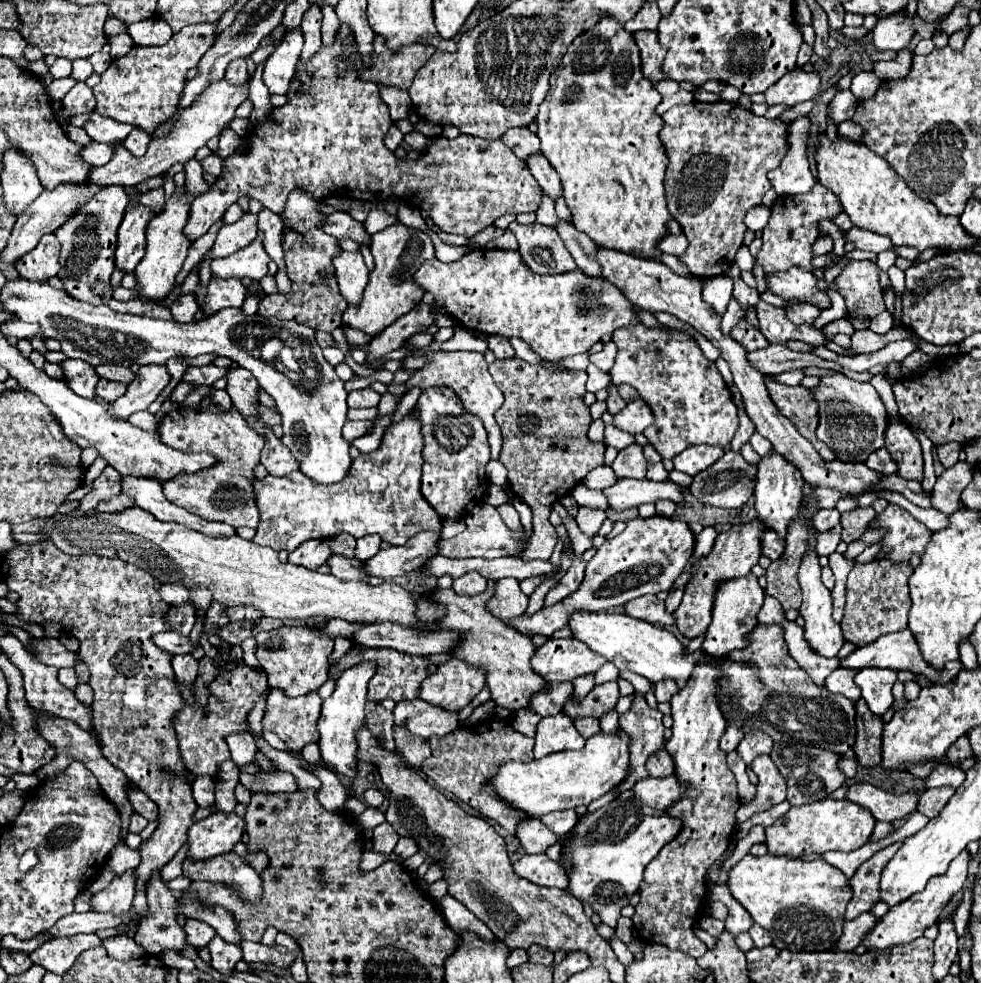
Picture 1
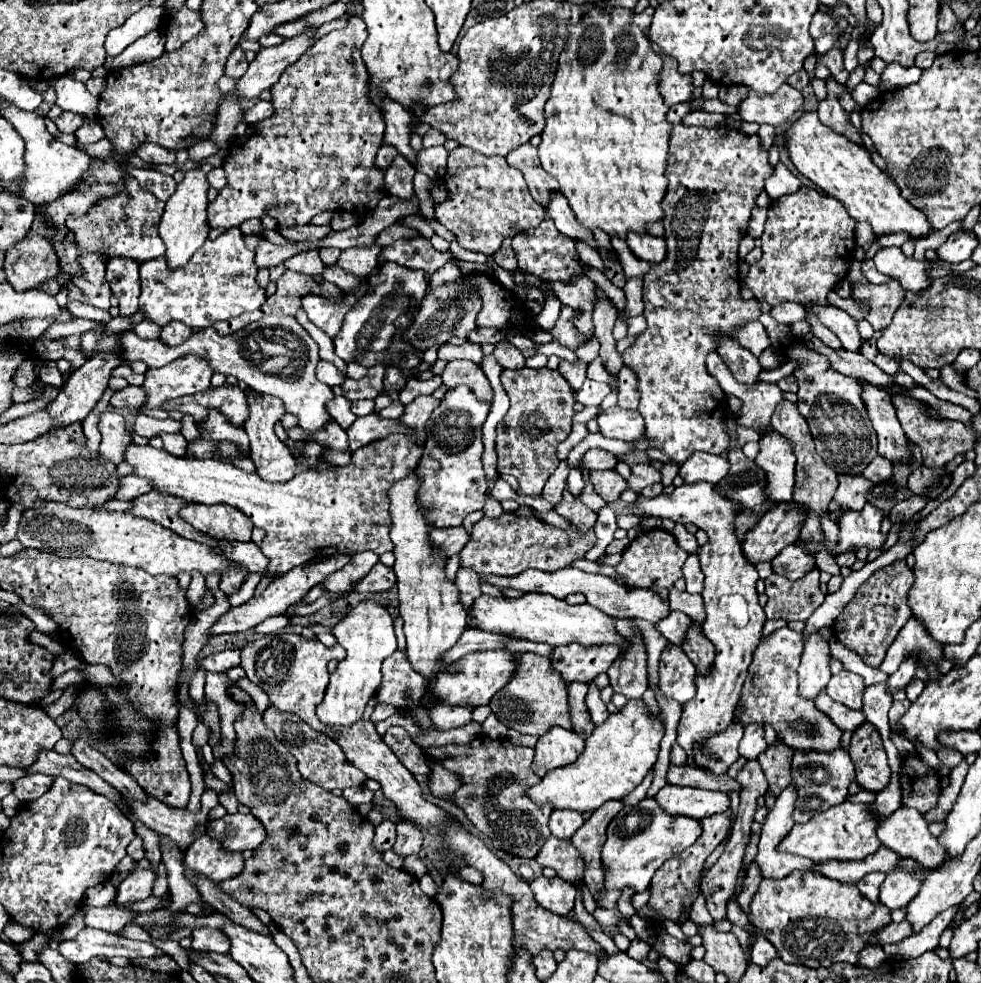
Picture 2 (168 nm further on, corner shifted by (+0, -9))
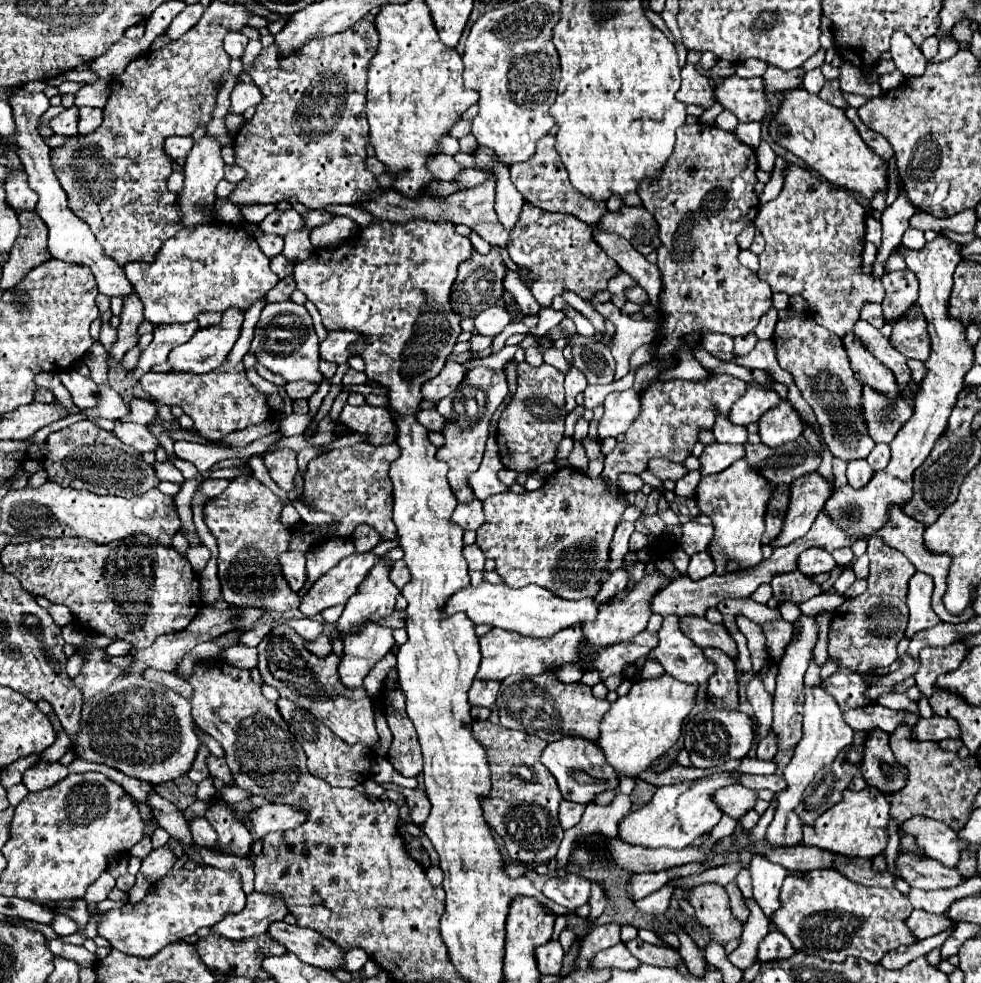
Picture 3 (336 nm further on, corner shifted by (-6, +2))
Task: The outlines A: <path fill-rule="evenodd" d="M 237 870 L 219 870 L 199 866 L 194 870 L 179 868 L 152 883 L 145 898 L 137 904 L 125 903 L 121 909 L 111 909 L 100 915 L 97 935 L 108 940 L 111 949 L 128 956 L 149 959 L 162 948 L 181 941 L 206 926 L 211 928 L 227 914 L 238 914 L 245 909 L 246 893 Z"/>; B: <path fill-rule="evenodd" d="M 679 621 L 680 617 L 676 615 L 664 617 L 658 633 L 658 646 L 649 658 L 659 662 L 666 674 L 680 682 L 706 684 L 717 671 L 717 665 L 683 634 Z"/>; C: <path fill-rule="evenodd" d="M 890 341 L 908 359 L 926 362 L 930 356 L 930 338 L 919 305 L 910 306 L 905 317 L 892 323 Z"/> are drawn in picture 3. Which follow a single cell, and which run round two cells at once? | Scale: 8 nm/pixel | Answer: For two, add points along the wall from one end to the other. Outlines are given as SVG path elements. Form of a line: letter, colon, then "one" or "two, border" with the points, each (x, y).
A: one
B: one
C: one

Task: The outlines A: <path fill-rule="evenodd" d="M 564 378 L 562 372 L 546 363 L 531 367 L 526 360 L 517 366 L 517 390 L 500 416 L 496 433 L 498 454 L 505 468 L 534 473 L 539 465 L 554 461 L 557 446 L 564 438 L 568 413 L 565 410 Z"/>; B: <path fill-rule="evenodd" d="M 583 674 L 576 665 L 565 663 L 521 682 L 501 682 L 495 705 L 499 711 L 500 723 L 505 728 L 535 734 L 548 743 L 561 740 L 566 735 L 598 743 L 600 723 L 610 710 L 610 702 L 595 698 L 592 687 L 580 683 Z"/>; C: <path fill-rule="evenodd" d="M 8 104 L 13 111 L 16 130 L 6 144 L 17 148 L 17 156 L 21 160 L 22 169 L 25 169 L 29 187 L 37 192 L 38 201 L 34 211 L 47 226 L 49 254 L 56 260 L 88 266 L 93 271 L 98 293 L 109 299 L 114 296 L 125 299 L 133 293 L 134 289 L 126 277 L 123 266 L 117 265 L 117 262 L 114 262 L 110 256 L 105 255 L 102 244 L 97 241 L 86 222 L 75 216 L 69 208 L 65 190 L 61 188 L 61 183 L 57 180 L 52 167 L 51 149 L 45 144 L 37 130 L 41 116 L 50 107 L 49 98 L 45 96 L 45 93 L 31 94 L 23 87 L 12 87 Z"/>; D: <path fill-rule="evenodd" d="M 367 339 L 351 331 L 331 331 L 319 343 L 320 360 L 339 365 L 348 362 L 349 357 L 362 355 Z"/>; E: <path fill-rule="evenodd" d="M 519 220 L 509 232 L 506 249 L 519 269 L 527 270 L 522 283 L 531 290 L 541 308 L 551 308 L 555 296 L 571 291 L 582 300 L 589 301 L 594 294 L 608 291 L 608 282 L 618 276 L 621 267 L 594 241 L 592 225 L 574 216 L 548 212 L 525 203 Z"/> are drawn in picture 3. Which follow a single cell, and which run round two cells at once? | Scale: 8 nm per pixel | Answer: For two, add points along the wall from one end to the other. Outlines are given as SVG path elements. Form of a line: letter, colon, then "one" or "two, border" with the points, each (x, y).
A: one
B: two, border (554, 669), (555, 676), (562, 682), (579, 683)
C: one
D: one
E: one

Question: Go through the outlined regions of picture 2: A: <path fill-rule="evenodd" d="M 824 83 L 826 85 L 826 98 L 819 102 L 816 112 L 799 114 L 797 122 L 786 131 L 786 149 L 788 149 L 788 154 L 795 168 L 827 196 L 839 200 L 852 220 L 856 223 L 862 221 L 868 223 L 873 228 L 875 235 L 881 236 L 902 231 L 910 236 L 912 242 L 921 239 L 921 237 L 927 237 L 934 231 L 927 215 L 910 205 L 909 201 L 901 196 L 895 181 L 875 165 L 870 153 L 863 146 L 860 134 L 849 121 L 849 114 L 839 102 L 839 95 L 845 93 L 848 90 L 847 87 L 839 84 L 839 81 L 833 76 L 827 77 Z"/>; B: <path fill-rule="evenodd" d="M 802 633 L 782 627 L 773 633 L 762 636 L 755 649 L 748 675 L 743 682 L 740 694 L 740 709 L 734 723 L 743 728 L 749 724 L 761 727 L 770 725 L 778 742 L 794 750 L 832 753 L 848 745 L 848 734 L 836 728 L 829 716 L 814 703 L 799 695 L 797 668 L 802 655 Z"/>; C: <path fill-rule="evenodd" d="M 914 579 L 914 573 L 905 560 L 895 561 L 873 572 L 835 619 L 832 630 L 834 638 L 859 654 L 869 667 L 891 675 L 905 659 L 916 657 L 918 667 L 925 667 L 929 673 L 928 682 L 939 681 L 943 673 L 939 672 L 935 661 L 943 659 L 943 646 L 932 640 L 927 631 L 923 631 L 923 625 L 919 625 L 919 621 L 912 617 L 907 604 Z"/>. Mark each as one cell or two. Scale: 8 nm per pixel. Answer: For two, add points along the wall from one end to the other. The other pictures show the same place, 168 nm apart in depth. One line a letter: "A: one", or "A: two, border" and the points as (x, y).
A: two, border (816, 112), (817, 118), (823, 124), (846, 136), (852, 142), (862, 145)
B: one
C: two, border (911, 616), (886, 649), (878, 668)

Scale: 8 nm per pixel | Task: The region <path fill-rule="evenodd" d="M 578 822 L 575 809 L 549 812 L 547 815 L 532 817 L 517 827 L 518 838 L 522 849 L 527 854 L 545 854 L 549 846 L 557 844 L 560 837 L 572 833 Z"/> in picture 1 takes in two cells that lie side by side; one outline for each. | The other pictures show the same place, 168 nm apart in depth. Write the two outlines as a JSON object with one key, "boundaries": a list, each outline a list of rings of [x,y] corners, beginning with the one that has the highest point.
{"boundaries":[[[[575,809],[549,812],[547,815],[540,816],[541,822],[548,826],[558,837],[566,836],[572,833],[572,828],[578,822],[578,816]]],[[[532,817],[519,824],[516,838],[527,854],[545,854],[549,846],[560,840],[560,837],[541,822],[540,817]]]]}

